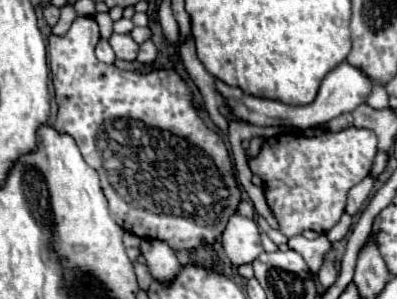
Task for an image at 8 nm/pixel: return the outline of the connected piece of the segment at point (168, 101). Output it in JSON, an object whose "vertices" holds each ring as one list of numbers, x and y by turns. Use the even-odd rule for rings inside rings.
{"vertices":[[78,16,70,30,66,32,66,36,50,36,48,40,48,58,50,58,50,70,52,70,52,82,54,82,54,92,56,92,56,104,58,104,58,114,54,120,54,128,60,134,68,134,76,140,84,160,88,162,88,166,92,166,98,176,100,176,100,186,104,196,108,198,110,204,110,214,114,218,114,222,118,226,122,226,126,232,140,236,140,238,152,238,152,240,162,240,166,242,172,250,190,250,190,248,198,248,202,244,214,244,216,238,224,232,228,220,232,214,236,214,236,208,242,200,238,182,236,182,236,172,234,172,234,164,230,158,230,152,224,144,224,140,210,130,204,120,198,114,198,108,192,104,192,90,188,88,188,84,184,82,184,78,176,72,176,70,152,70,152,72,126,72,116,68,114,64,104,64,94,56,94,48,98,42,100,34,98,34,98,24,94,18,86,18,86,16]]}

